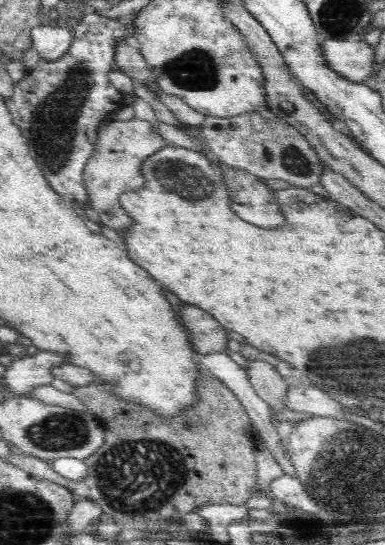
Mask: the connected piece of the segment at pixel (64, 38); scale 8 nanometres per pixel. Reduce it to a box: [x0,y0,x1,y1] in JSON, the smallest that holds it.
[31,24,73,62]

